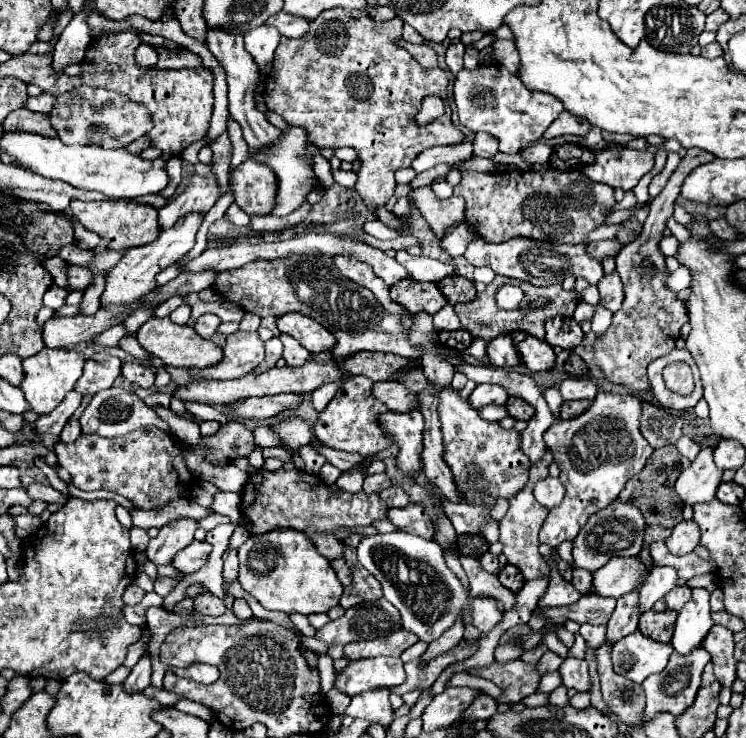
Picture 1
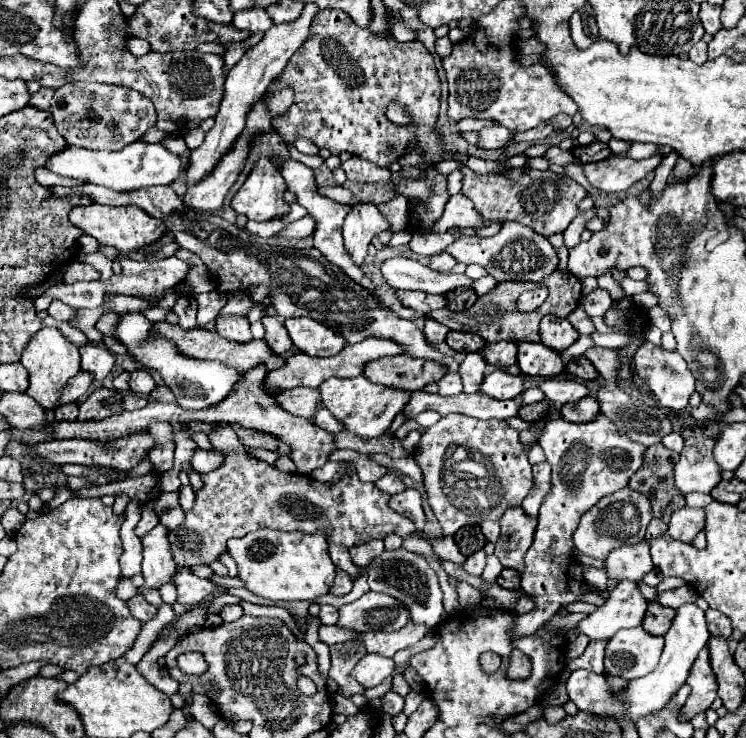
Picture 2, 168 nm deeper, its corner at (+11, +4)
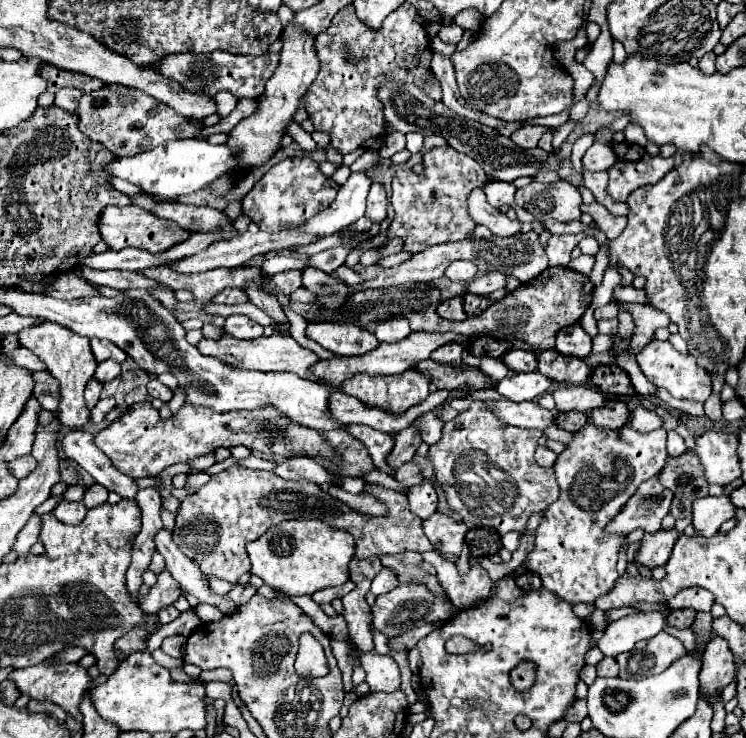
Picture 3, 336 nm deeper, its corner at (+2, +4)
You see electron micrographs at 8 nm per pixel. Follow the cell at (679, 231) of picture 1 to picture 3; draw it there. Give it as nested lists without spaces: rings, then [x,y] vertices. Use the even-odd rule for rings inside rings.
[[[629,122],[623,132],[625,132],[625,138],[627,138],[629,142],[635,142],[635,144],[639,144],[639,146],[647,146],[647,138],[643,136],[643,128],[639,128],[637,122],[635,122],[635,124]]]

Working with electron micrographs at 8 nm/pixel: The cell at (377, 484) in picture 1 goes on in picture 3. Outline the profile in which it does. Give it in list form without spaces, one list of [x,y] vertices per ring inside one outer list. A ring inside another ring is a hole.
[[[409,426],[409,428],[401,430],[397,434],[397,438],[395,438],[393,452],[387,456],[387,464],[391,468],[403,466],[405,462],[409,462],[415,456],[415,452],[417,452],[417,448],[419,448],[421,442],[423,442],[421,434],[419,434],[419,430],[415,426]]]

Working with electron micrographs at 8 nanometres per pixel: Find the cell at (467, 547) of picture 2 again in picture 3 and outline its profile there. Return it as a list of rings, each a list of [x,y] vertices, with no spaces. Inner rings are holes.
[[[473,528],[467,532],[465,542],[471,548],[473,556],[493,556],[501,550],[501,534],[495,528]]]

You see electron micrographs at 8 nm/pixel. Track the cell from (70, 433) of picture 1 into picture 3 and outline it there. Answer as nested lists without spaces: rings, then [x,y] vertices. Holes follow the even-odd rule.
[[[91,378],[85,386],[85,402],[89,408],[93,408],[101,396],[101,390],[103,390],[103,384],[97,380],[97,378]]]

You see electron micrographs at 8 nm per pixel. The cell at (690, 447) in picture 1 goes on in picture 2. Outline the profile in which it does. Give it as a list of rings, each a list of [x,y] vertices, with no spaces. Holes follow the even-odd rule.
[[[672,432],[672,434],[668,434],[668,436],[664,436],[664,440],[662,440],[662,444],[664,444],[666,448],[670,448],[670,450],[674,450],[674,452],[680,452],[680,450],[684,448],[684,438],[682,438],[680,434],[676,434],[676,432]]]

